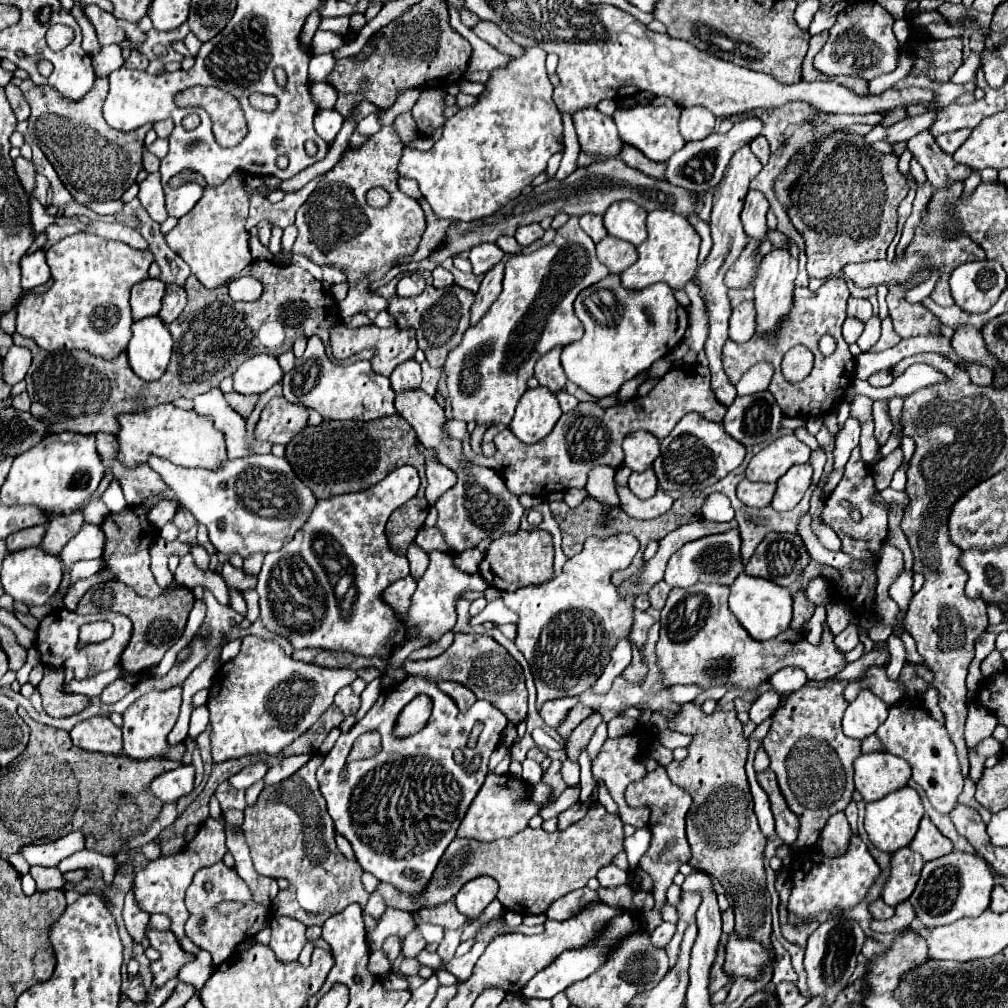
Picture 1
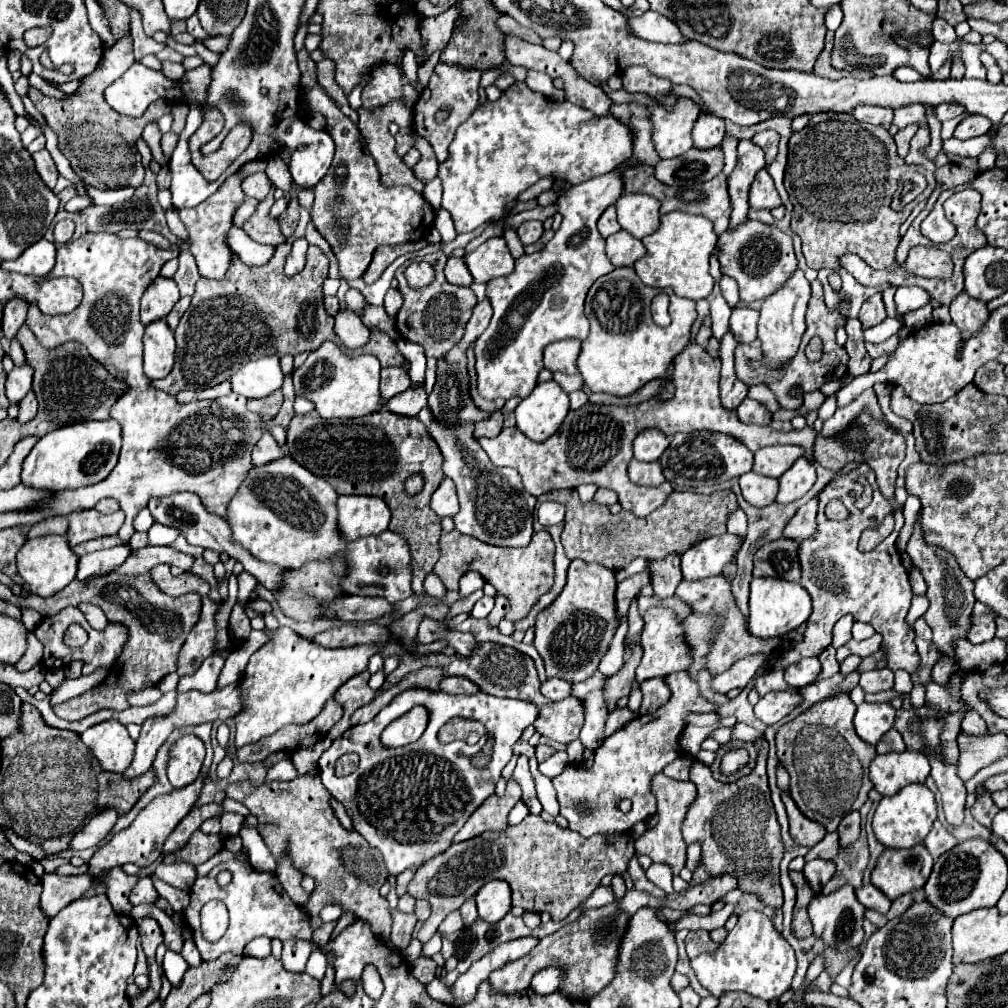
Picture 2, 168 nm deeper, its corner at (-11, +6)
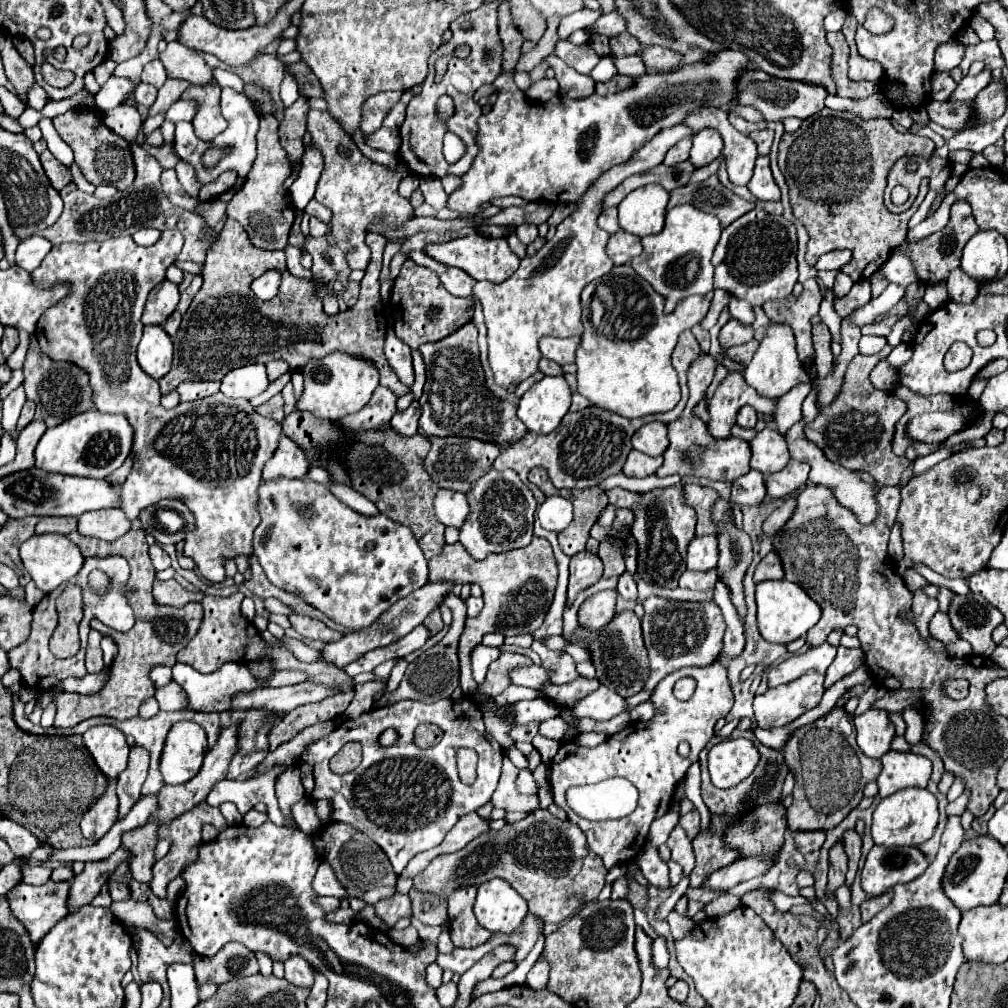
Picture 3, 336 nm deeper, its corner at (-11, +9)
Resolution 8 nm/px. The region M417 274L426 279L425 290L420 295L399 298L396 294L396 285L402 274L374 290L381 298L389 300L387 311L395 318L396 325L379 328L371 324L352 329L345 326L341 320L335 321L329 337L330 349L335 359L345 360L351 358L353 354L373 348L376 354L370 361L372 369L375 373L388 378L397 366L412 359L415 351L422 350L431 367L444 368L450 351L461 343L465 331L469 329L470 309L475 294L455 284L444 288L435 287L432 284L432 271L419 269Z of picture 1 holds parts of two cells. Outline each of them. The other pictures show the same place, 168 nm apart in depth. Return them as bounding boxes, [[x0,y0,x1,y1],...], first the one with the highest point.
[[374,269,475,368],[329,320,418,378]]

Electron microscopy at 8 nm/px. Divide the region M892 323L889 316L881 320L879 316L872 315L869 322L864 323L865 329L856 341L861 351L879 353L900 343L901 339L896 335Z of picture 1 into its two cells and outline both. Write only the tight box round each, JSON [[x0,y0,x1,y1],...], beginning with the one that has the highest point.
[[856,315,882,352],[870,316,901,353]]

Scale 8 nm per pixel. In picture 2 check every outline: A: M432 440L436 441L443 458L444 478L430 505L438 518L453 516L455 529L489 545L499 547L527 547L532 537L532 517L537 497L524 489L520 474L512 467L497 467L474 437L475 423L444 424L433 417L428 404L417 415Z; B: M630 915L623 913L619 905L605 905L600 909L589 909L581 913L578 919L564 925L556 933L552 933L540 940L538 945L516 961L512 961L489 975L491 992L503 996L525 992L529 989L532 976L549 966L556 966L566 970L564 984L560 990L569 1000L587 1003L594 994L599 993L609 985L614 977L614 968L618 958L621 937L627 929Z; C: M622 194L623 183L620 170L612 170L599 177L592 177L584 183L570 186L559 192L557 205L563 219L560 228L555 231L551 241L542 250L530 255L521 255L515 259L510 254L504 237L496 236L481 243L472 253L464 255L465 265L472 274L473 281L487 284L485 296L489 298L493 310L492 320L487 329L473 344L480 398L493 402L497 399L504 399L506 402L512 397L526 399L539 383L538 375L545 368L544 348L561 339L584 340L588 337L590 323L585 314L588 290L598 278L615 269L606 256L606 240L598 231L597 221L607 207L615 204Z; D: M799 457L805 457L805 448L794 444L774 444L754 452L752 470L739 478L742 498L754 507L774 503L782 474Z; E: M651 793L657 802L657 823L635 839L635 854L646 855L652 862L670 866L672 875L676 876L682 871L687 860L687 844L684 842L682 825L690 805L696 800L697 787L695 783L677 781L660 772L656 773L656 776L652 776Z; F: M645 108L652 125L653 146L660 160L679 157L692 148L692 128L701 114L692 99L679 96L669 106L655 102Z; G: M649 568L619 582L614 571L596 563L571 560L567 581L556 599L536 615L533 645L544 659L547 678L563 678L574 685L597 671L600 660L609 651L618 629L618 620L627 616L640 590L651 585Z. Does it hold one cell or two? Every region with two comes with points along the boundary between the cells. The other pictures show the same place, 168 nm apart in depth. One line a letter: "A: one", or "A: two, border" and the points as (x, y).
A: two, border (444, 476), (447, 476), (455, 486), (458, 510), (454, 516)
B: one
C: two, border (515, 259), (510, 272), (486, 283)
D: two, border (751, 470), (765, 475), (779, 479)
E: one
F: one
G: two, border (618, 581), (615, 588), (615, 606), (616, 614), (619, 617)

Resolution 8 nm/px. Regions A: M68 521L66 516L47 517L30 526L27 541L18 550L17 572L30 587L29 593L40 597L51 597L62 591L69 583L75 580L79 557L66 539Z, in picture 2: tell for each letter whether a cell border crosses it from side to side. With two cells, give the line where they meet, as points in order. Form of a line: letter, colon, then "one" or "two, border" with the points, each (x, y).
A: two, border (64, 536), (61, 534), (44, 534), (27, 539)

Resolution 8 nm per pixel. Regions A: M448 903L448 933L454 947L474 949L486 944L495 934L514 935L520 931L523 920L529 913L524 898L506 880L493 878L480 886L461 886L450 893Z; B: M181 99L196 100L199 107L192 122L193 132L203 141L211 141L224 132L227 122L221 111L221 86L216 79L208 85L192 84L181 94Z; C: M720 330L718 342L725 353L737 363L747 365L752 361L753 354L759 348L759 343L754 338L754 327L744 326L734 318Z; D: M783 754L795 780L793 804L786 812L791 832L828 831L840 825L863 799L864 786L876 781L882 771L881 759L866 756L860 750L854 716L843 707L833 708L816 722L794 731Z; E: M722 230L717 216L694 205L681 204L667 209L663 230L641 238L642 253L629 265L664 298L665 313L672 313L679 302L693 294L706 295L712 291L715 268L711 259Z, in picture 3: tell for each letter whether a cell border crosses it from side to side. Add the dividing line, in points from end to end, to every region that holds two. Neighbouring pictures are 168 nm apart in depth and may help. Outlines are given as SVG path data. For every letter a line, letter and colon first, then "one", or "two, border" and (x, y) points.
A: two, border (477, 887), (472, 907), (475, 919), (483, 928), (494, 934)
B: one
C: two, border (752, 338), (750, 341), (725, 349)
D: one
E: one

